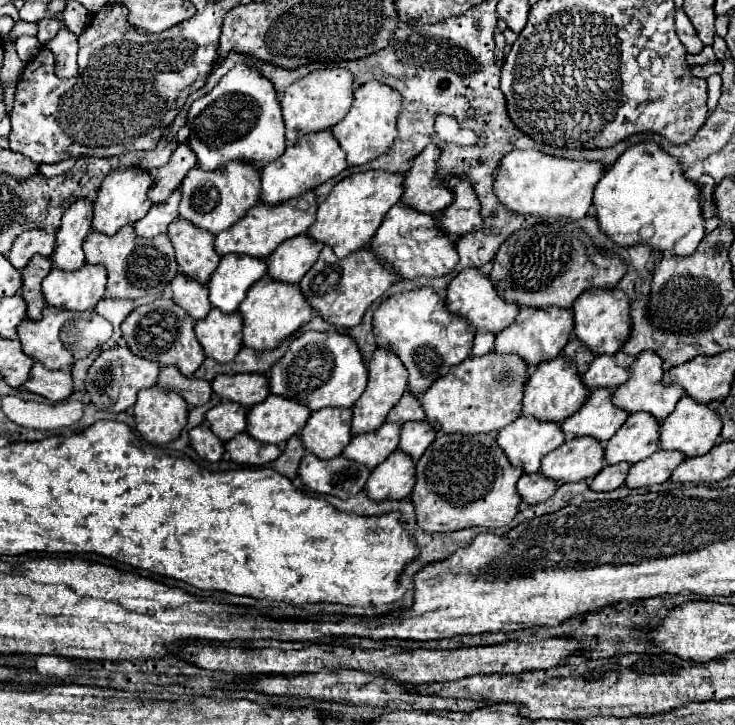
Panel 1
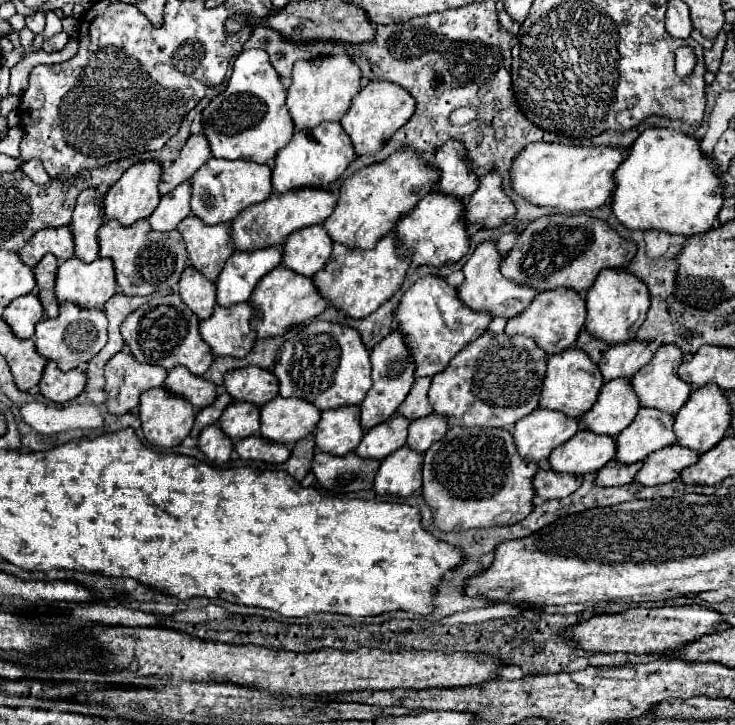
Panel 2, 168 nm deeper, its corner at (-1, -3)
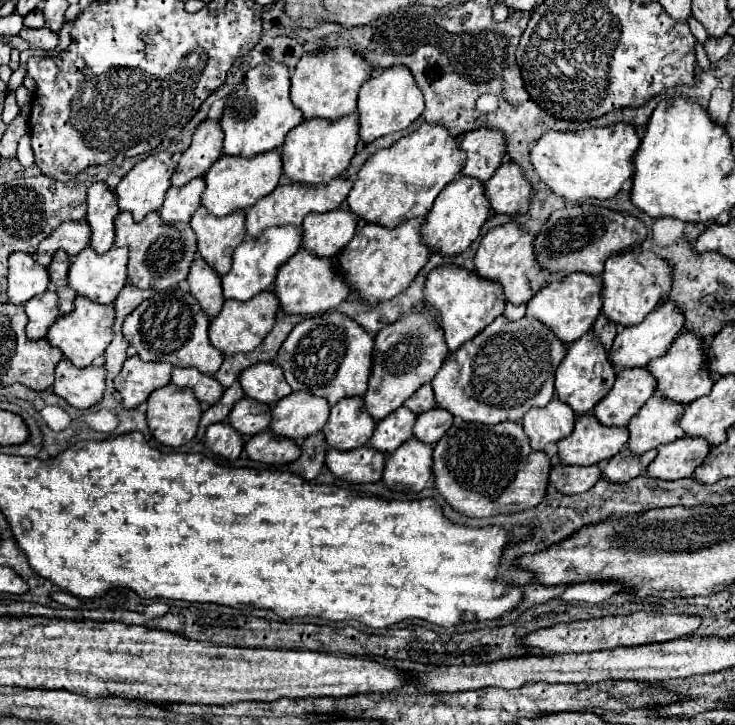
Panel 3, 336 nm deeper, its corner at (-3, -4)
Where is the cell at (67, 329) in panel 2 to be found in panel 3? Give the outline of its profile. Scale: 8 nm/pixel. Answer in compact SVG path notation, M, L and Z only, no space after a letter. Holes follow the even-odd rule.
M85 296L75 298L75 310L67 316L57 318L57 322L49 328L47 340L57 346L77 368L89 366L97 356L105 354L107 346L113 340L113 322L115 322L115 308L113 304L99 304Z

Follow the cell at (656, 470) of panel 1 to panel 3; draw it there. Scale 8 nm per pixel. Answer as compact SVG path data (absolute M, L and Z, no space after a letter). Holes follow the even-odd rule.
M683 436L671 444L657 448L657 458L649 464L647 472L659 480L681 480L691 478L695 468L709 454L709 442L703 438Z

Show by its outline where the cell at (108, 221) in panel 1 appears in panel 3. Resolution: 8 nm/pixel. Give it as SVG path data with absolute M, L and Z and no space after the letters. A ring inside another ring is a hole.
M155 152L155 154L149 154L145 160L137 162L133 166L133 170L127 176L123 176L123 180L115 188L119 208L129 210L133 214L135 222L141 222L149 212L159 210L163 204L163 196L171 186L171 176L173 176L175 168L177 168L177 164L171 160L169 152Z

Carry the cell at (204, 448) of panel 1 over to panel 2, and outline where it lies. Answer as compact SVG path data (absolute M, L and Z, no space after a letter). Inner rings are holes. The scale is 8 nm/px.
M209 425L199 435L199 449L207 455L209 461L213 461L215 465L221 465L229 461L231 451L233 451L233 441L229 441L221 433L219 425Z

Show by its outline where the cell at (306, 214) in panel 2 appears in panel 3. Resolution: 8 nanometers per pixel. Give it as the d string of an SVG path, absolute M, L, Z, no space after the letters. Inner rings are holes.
M333 178L331 182L319 184L319 186L307 186L307 184L299 184L299 182L281 184L271 194L267 194L261 200L257 200L251 208L245 210L245 214L247 214L245 230L247 230L249 236L257 236L259 232L263 232L269 226L285 226L285 224L301 226L303 218L307 214L313 214L313 212L331 212L337 206L341 206L351 188L353 188L353 182L345 180L345 178Z

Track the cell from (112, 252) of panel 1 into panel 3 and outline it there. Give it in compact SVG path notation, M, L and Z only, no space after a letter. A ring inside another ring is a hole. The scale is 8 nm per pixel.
M121 212L115 218L115 246L129 248L129 282L133 286L165 290L187 278L197 254L197 236L187 222L167 224L159 212L147 214L141 222L135 222L131 212Z

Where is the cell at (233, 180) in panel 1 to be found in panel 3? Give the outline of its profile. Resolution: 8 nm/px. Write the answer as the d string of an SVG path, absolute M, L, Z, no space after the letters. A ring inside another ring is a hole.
M271 150L271 152L259 154L255 158L221 156L203 176L207 182L207 188L203 192L201 204L207 210L211 210L211 214L215 214L215 216L227 216L235 210L245 210L245 208L253 206L259 198L273 192L275 186L279 184L281 174L283 174L283 166L281 166L279 150Z

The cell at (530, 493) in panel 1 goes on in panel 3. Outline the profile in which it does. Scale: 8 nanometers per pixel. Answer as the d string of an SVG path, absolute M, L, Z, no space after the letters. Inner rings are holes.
M555 466L549 482L563 494L579 494L593 488L599 478L599 466Z

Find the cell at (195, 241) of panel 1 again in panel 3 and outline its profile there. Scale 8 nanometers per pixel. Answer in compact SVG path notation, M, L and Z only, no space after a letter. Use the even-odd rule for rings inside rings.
M199 206L189 224L197 234L201 258L219 274L227 274L231 268L233 250L247 238L245 212L237 210L229 216L217 218L205 206Z

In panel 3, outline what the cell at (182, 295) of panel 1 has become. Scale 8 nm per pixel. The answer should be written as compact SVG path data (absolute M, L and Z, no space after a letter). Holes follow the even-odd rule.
M197 258L191 264L191 272L187 276L191 284L191 294L199 300L203 310L213 318L221 312L223 308L223 288L221 288L221 276L203 260Z

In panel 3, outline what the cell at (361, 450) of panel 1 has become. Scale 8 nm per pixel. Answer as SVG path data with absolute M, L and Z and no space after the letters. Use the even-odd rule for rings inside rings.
M401 406L399 410L389 414L387 418L383 418L383 422L379 422L375 426L375 432L369 440L369 446L383 452L383 454L391 454L405 440L413 438L415 420L417 420L417 416L409 408Z

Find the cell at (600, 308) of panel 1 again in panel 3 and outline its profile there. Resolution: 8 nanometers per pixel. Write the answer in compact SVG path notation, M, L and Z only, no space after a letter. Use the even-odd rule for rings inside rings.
M623 252L617 256L611 256L605 262L605 270L601 274L603 278L603 314L611 318L613 322L621 326L633 326L639 324L651 310L655 310L663 294L671 290L673 280L673 266L667 264L663 258L655 256L653 252Z

